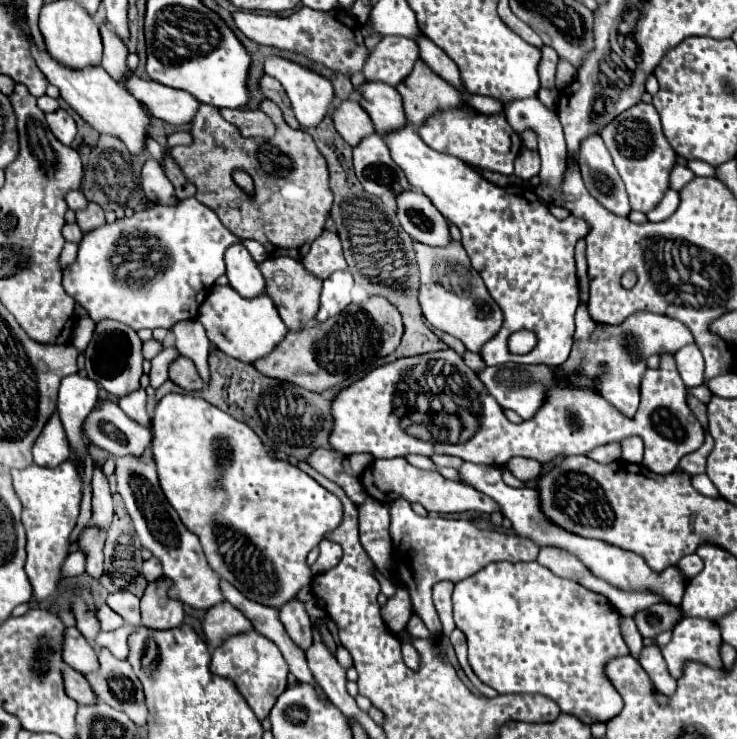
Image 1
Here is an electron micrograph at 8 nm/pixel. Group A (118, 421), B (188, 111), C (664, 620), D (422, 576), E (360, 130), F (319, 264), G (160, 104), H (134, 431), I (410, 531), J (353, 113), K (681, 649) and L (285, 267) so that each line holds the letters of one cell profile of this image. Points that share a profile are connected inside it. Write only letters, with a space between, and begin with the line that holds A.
A H
B G
C
D I
E J
F
K
L

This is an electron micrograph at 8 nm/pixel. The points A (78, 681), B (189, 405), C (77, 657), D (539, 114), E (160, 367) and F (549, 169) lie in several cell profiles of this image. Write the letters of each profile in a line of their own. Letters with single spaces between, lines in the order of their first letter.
A
B
C
D F
E

